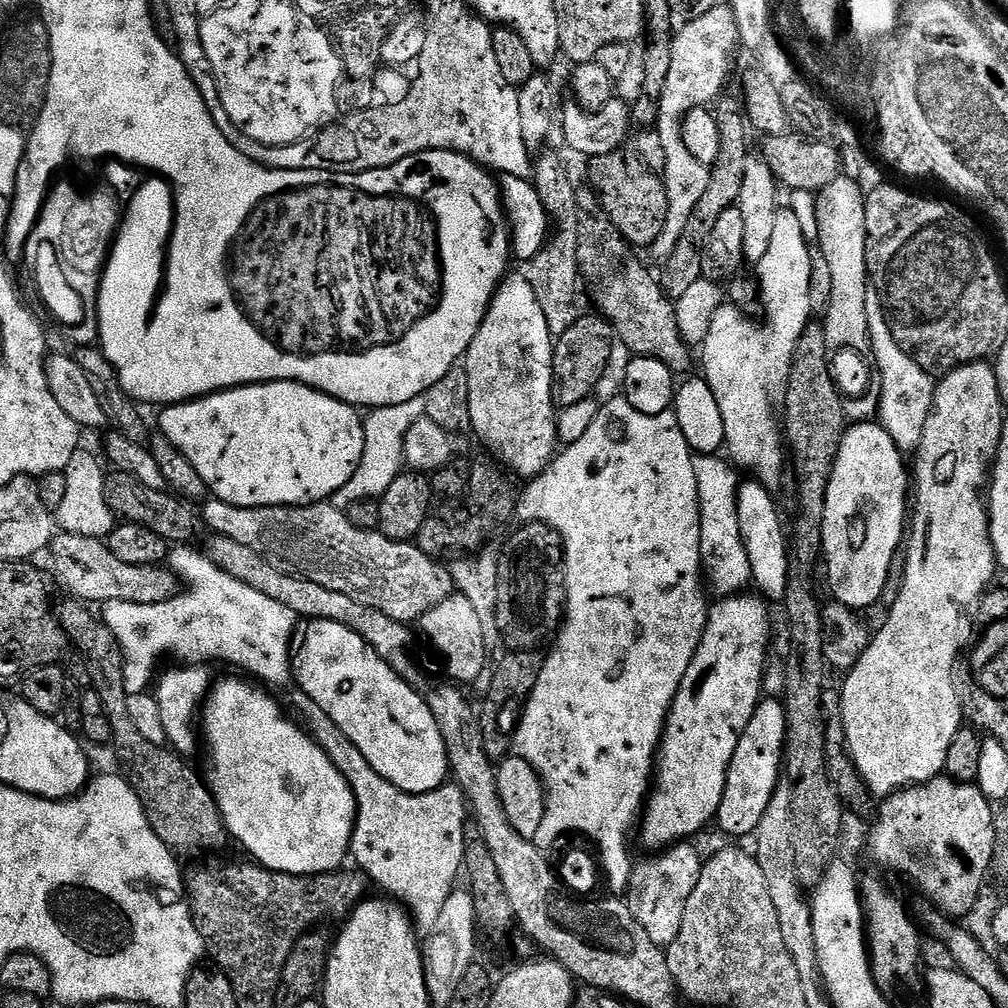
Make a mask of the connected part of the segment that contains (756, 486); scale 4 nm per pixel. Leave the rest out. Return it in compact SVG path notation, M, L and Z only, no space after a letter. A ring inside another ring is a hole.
M748 478L740 485L738 502L738 526L742 530L742 542L750 558L752 584L755 591L765 601L783 601L787 594L788 561L790 559L790 540L786 528L780 525L780 512L772 501L773 493L759 480ZM757 588L757 589L756 589Z

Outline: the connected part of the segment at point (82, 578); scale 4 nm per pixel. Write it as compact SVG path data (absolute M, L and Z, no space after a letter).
M60 532L53 535L51 552L56 576L72 591L69 593L77 600L91 602L93 605L97 604L96 606L103 606L108 602L157 604L166 602L178 591L176 576L167 567L151 564L130 566L130 562L121 562L120 559L114 558L104 540Z

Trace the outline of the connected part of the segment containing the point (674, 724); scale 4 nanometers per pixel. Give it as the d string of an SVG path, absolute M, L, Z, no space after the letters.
M748 595L725 596L709 607L706 630L698 642L698 650L678 686L676 697L672 699L672 708L664 721L664 735L660 738L654 787L647 797L642 812L642 827L639 829L645 846L652 848L648 850L663 850L687 841L692 838L688 836L702 831L708 823L711 825L715 821L722 794L726 790L730 758L734 758L734 750L738 750L738 738L742 738L742 730L746 730L762 699L766 657L769 655L769 605L759 595Z

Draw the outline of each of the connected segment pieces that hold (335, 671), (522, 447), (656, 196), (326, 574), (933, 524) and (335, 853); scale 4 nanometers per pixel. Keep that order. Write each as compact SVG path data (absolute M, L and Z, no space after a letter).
M312 622L307 627L308 633L301 644L299 641L294 656L294 680L297 685L300 683L299 691L305 696L312 696L314 702L330 714L334 726L338 726L338 730L342 730L342 734L358 746L362 758L366 758L376 773L386 778L386 782L415 796L441 788L450 776L446 742L427 699L419 696L415 692L417 689L377 656L373 648L358 638L358 634L345 630L340 624L327 622Z
M524 274L512 276L505 275L500 281L500 285L496 288L496 293L492 295L491 302L488 303L488 313L484 315L484 320L480 323L480 328L474 334L474 338L470 342L466 355L462 360L462 371L468 375L468 385L470 386L470 422L472 423L471 431L476 432L476 436L482 443L488 447L487 455L495 458L509 473L517 472L524 478L539 476L545 468L551 465L554 459L554 453L558 448L556 438L556 418L557 409L553 407L551 398L551 382L552 382L552 354L554 337L550 330L547 329L546 317L542 314L542 308L538 306L537 295L534 294L533 287Z
M632 150L598 154L596 157L608 164L608 172L604 172L604 176L608 176L608 188L600 188L600 184L590 185L592 193L598 198L600 208L608 215L613 229L625 241L629 240L629 245L637 244L638 247L647 249L655 244L666 222L668 199L663 179L643 165Z
M208 498L203 501L202 507L202 524L203 527L205 524L209 528L209 533L234 538L234 542L262 554L262 558L266 558L266 562L270 562L274 570L282 570L291 576L301 576L310 582L318 582L318 586L326 586L326 590L338 590L338 594L347 594L349 598L354 598L354 602L374 606L374 610L382 610L382 614L395 620L419 621L420 617L425 616L434 606L453 595L451 574L443 563L437 562L423 548L416 547L415 543L388 540L379 530L358 530L350 524L347 515L330 502L243 508L230 502Z
M991 363L964 364L955 368L953 372L943 373L942 379L936 384L936 392L932 396L932 409L926 418L926 430L922 430L922 442L916 447L914 459L916 459L916 472L914 468L914 504L916 500L916 513L910 516L910 535L906 540L906 552L908 557L904 560L904 581L900 584L900 593L884 620L884 625L869 639L866 650L858 658L853 668L847 669L844 680L844 689L840 692L840 713L838 719L844 727L844 746L848 749L848 757L856 768L861 780L864 781L867 791L883 798L892 795L913 784L925 784L927 780L941 775L944 772L946 762L946 750L950 750L950 742L954 742L954 734L962 726L962 705L956 690L954 673L958 667L958 657L961 655L960 640L956 637L956 631L960 628L960 615L989 591L992 579L998 573L996 555L992 546L992 539L988 533L988 509L986 507L986 485L990 480L990 469L996 458L996 451L1002 438L1002 430L1006 426L1004 420L1005 400L998 394L998 378L996 369Z
M218 679L211 685L211 689L207 694L206 699L202 704L202 724L204 720L204 730L202 726L202 744L208 747L208 776L206 772L206 783L209 788L212 789L212 796L216 799L216 805L218 806L218 810L220 811L220 817L224 819L225 829L231 837L233 841L236 840L241 844L242 847L245 848L246 851L249 852L251 859L255 861L255 863L259 864L262 868L269 868L271 872L285 872L286 874L290 874L291 876L318 876L321 874L331 874L337 869L341 867L340 864L346 857L349 855L351 846L352 846L352 831L354 830L354 826L356 825L356 799L354 798L354 794L352 793L352 787L346 782L346 778L342 775L342 773L338 770L338 766L334 766L334 762L322 751L319 744L316 743L315 740L312 739L311 735L299 723L291 724L290 721L287 720L286 717L280 713L280 708L275 704L274 701L271 700L270 697L267 696L264 692L259 692L258 689L255 688L252 684L247 684L244 680L220 680Z

